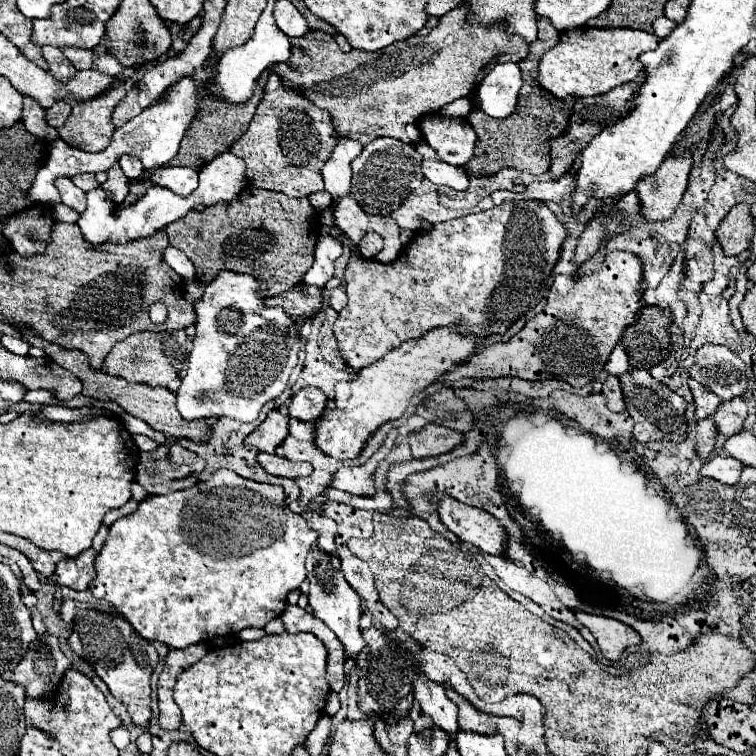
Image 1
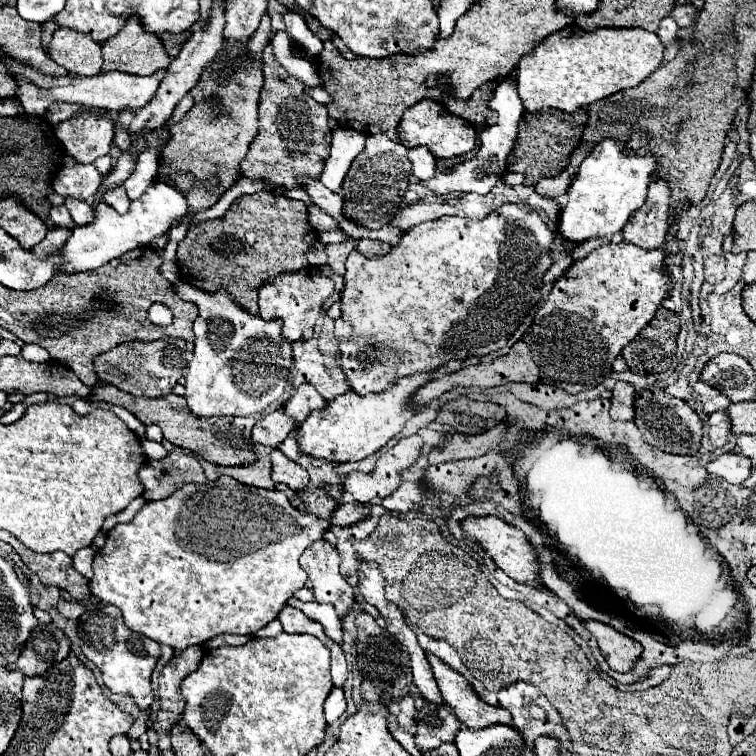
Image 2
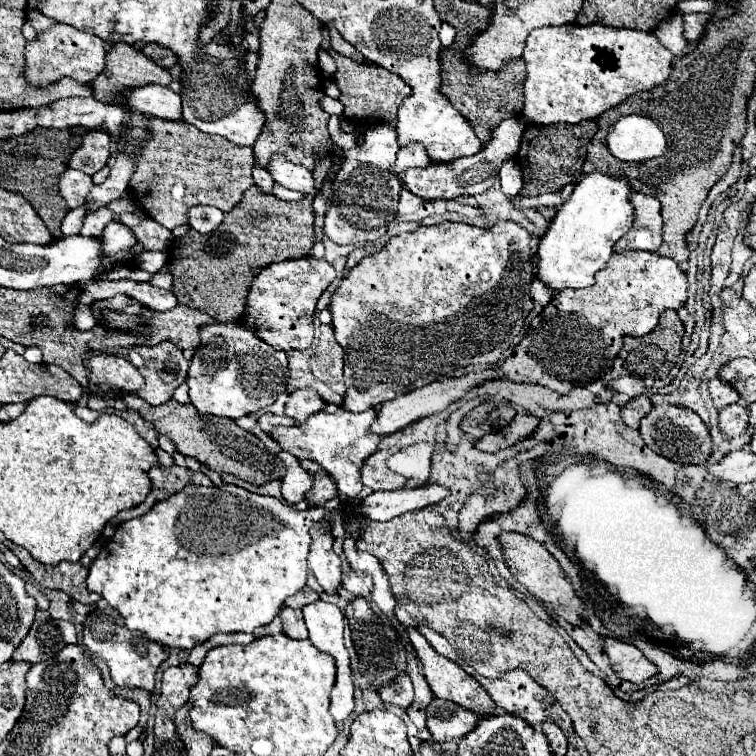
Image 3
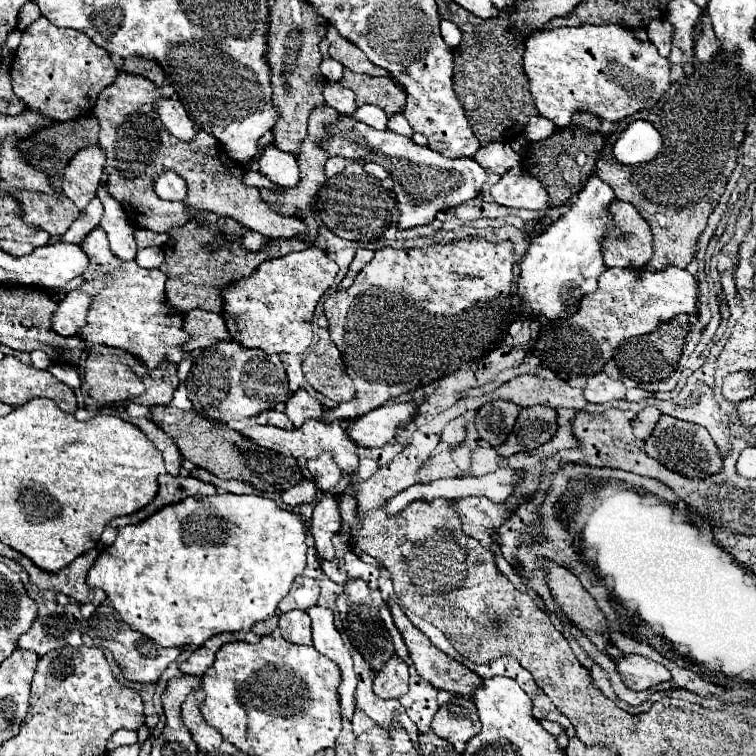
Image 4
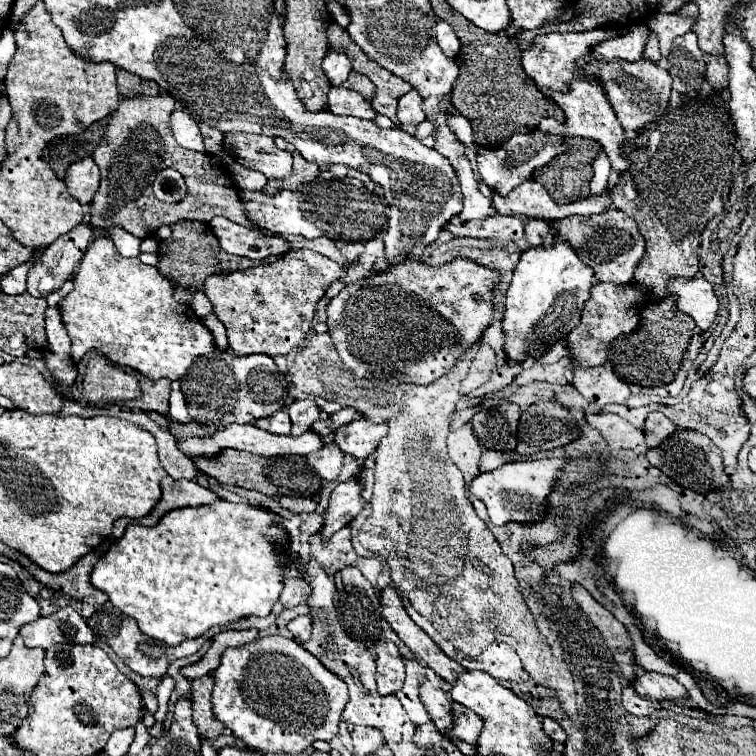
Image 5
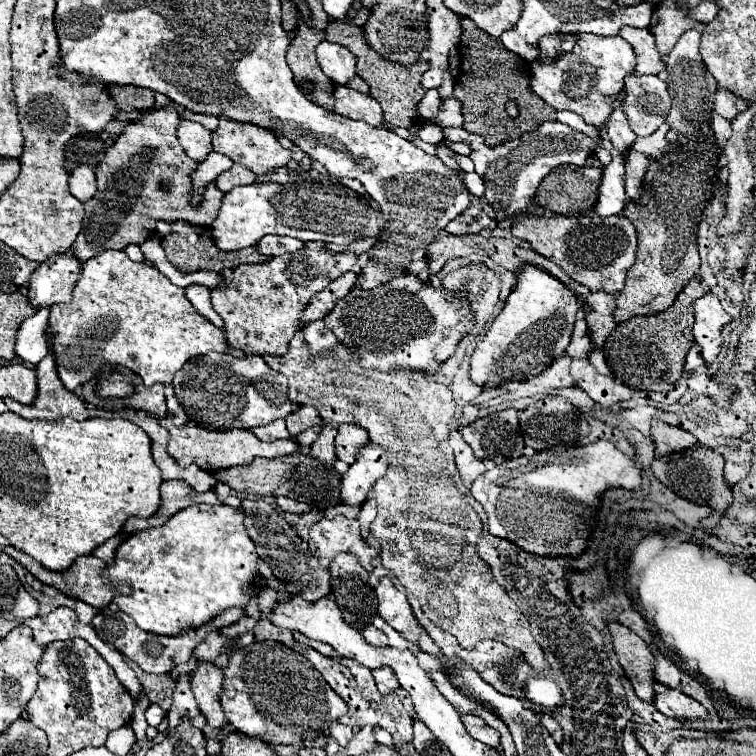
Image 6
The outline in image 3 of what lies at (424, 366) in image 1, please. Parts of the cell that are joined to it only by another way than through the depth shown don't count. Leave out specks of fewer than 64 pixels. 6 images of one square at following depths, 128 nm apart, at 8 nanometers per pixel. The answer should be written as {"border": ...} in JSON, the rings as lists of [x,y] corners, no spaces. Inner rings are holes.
{"border":[[[338,406],[336,412],[320,410],[320,412],[312,414],[304,424],[290,426],[290,428],[280,426],[270,436],[280,444],[280,448],[290,452],[298,460],[310,458],[310,460],[318,462],[336,480],[338,492],[340,492],[340,502],[348,504],[348,502],[356,500],[362,490],[360,468],[362,468],[364,460],[368,456],[372,456],[378,450],[380,442],[384,440],[384,436],[370,432],[370,426],[376,422],[376,418],[378,418],[376,408],[368,408],[364,412],[350,412],[344,406]]]}

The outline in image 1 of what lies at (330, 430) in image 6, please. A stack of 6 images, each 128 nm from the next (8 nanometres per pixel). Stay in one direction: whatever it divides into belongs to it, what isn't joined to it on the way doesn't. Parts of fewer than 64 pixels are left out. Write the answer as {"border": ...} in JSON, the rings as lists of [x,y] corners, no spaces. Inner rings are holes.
{"border":[[[308,512],[304,514],[304,518],[308,520],[310,528],[318,532],[318,540],[316,540],[316,548],[322,550],[322,552],[328,552],[328,554],[334,554],[336,552],[336,546],[334,546],[334,536],[336,536],[336,522],[332,518],[326,518],[318,512]]]}

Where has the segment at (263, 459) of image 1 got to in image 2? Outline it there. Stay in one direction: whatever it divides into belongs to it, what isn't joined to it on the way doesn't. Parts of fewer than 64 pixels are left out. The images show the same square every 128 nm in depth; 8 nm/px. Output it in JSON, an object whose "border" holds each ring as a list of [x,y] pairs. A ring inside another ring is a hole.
{"border":[[[280,450],[270,452],[270,462],[274,482],[284,482],[292,490],[302,490],[308,484],[308,472],[300,464],[288,460]]]}

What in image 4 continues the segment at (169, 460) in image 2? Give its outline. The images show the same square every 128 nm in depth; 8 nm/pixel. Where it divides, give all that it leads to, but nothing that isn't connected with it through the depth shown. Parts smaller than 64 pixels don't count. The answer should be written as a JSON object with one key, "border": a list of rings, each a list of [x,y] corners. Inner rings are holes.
{"border":[[[160,474],[158,476],[158,494],[156,498],[140,508],[138,512],[134,514],[128,514],[128,516],[120,516],[120,518],[114,518],[102,532],[102,542],[104,544],[112,544],[114,538],[116,538],[116,528],[120,526],[126,526],[126,524],[136,524],[136,522],[142,522],[146,520],[148,516],[152,516],[154,512],[158,512],[162,506],[166,504],[174,504],[174,502],[180,502],[184,500],[186,496],[210,496],[210,494],[216,494],[216,486],[214,484],[208,484],[208,482],[202,482],[198,478],[192,478],[192,476],[170,476],[170,474]]]}

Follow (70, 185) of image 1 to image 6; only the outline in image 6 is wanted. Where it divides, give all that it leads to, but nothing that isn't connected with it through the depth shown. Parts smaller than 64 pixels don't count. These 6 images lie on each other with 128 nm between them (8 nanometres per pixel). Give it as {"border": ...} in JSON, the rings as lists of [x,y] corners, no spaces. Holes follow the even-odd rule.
{"border":[[[102,250],[100,254],[96,254],[96,256],[92,256],[90,260],[86,260],[84,266],[82,266],[82,272],[80,272],[80,280],[78,280],[76,286],[74,286],[72,300],[66,302],[66,304],[54,304],[54,306],[50,308],[50,320],[48,320],[48,324],[50,324],[50,326],[48,326],[46,336],[54,336],[54,352],[56,352],[58,376],[60,376],[60,380],[64,382],[64,386],[66,386],[68,390],[76,390],[76,386],[80,386],[82,382],[86,382],[86,380],[90,380],[92,376],[96,376],[96,372],[98,372],[104,364],[108,364],[108,366],[118,366],[118,364],[120,364],[120,366],[126,366],[126,368],[130,368],[132,372],[136,372],[138,376],[142,376],[142,380],[144,380],[146,386],[152,386],[152,384],[156,384],[156,382],[160,382],[160,384],[170,384],[172,378],[174,378],[174,374],[176,374],[190,358],[200,356],[200,354],[208,354],[208,352],[230,352],[230,354],[234,354],[234,356],[244,356],[242,352],[234,352],[234,348],[230,348],[230,346],[226,344],[224,334],[222,334],[220,328],[216,328],[214,324],[210,324],[204,316],[200,316],[200,314],[194,310],[194,306],[192,306],[192,304],[188,302],[188,298],[184,296],[184,288],[174,286],[168,278],[164,278],[164,276],[158,272],[158,268],[146,266],[146,264],[142,264],[142,262],[132,262],[122,250]]]}

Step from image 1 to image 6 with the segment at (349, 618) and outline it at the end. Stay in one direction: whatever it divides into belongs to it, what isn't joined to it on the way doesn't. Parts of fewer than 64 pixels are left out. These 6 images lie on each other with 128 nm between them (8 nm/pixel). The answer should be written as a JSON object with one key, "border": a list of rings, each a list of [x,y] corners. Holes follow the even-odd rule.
{"border":[[[368,442],[362,452],[358,452],[356,462],[350,466],[350,470],[342,476],[342,490],[340,498],[346,506],[360,506],[374,482],[386,474],[386,452],[374,442]]]}

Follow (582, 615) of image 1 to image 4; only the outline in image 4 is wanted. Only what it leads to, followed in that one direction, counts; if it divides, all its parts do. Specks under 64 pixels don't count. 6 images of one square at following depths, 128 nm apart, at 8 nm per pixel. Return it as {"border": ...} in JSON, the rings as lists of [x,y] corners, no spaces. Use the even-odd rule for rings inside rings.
{"border":[[[622,654],[614,658],[614,664],[622,682],[632,690],[646,690],[658,682],[670,680],[670,672],[662,664],[638,654]]]}

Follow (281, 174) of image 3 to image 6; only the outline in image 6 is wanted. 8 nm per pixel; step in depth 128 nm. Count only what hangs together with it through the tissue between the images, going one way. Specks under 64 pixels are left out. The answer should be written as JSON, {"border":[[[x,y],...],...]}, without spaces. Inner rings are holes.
{"border":[[[220,120],[218,130],[212,134],[212,146],[216,152],[228,156],[240,166],[246,166],[256,176],[276,172],[278,168],[286,166],[292,160],[292,152],[284,150],[272,132],[268,132],[266,128],[256,128],[254,124],[236,124],[232,120]]]}

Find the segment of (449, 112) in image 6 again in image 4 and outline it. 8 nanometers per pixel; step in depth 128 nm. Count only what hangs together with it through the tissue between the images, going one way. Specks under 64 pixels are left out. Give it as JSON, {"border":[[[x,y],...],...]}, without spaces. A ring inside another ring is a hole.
{"border":[[[490,142],[488,146],[480,148],[474,156],[486,170],[494,172],[494,174],[504,174],[508,172],[508,168],[514,168],[520,164],[520,154],[512,152],[512,148],[504,142]]]}

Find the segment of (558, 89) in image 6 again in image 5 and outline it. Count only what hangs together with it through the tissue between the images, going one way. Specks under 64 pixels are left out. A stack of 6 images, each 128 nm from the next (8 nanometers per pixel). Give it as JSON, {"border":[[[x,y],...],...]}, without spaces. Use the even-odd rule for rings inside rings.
{"border":[[[640,24],[636,28],[632,28],[628,34],[618,36],[614,40],[606,40],[604,44],[598,44],[598,48],[594,50],[596,58],[622,58],[622,60],[640,60],[646,42],[648,42],[648,26]],[[572,82],[572,90],[570,94],[558,94],[558,92],[552,92],[552,98],[554,102],[564,110],[566,114],[566,122],[559,123],[554,118],[542,118],[539,122],[538,129],[556,136],[562,136],[562,138],[574,138],[574,136],[582,136],[582,138],[592,138],[596,142],[602,144],[604,152],[608,154],[610,158],[610,164],[612,168],[622,174],[626,168],[628,168],[628,160],[624,156],[624,128],[620,126],[620,122],[616,120],[616,114],[612,112],[612,106],[608,104],[606,96],[604,96],[604,90],[594,84],[594,82]]]}

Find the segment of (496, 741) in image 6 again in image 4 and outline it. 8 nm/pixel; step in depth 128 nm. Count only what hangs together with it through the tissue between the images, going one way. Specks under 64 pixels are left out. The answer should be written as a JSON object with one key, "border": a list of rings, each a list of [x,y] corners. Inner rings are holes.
{"border":[[[452,698],[448,704],[442,704],[432,720],[432,730],[448,742],[468,742],[480,728],[476,706],[468,698]]]}

